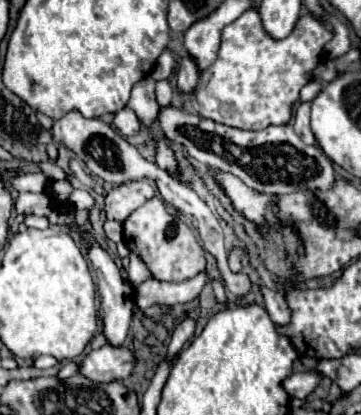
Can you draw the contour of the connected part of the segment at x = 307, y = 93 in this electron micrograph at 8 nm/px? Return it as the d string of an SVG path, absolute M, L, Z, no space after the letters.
M308 82L308 84L300 90L300 102L310 102L310 100L314 100L314 96L318 94L318 88L322 88L322 84L318 84L318 82Z

